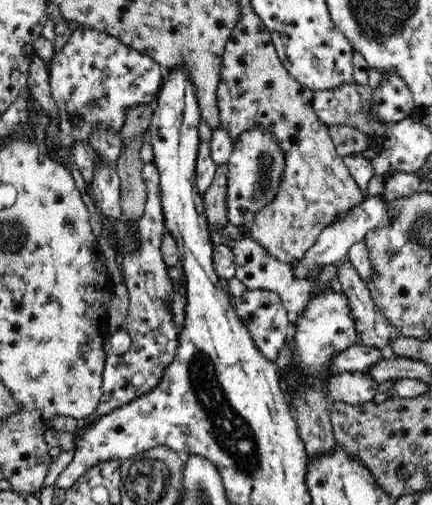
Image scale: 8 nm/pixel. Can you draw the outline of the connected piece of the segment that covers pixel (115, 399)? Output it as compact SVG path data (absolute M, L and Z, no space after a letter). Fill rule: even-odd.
M152 161L145 163L142 173L145 176L147 187L147 201L144 215L138 220L140 247L135 255L119 258L123 283L129 292L129 311L125 327L131 337L131 347L127 353L122 355L108 352L102 374L100 403L92 415L86 420L80 421L80 425L85 425L85 427L92 421L96 421L100 415L106 415L106 413L114 411L113 409L122 407L134 399L154 391L164 377L164 369L174 363L179 351L179 333L172 322L172 314L166 310L166 301L170 299L174 288L171 277L168 275L169 268L160 249L167 229L160 199L159 169ZM138 371L146 377L146 382L140 387L132 385L130 380L132 375Z

